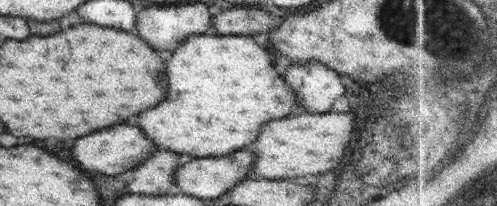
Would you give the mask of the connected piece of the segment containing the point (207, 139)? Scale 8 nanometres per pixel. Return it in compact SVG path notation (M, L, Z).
M192 34L190 39L172 51L170 59L166 61L166 99L140 113L138 127L160 150L170 150L180 155L187 153L195 158L216 157L247 149L256 140L262 121L266 123L272 119L289 118L286 115L294 114L296 110L304 112L297 103L296 93L286 85L286 81L280 79L274 65L271 51L254 43L251 36Z

